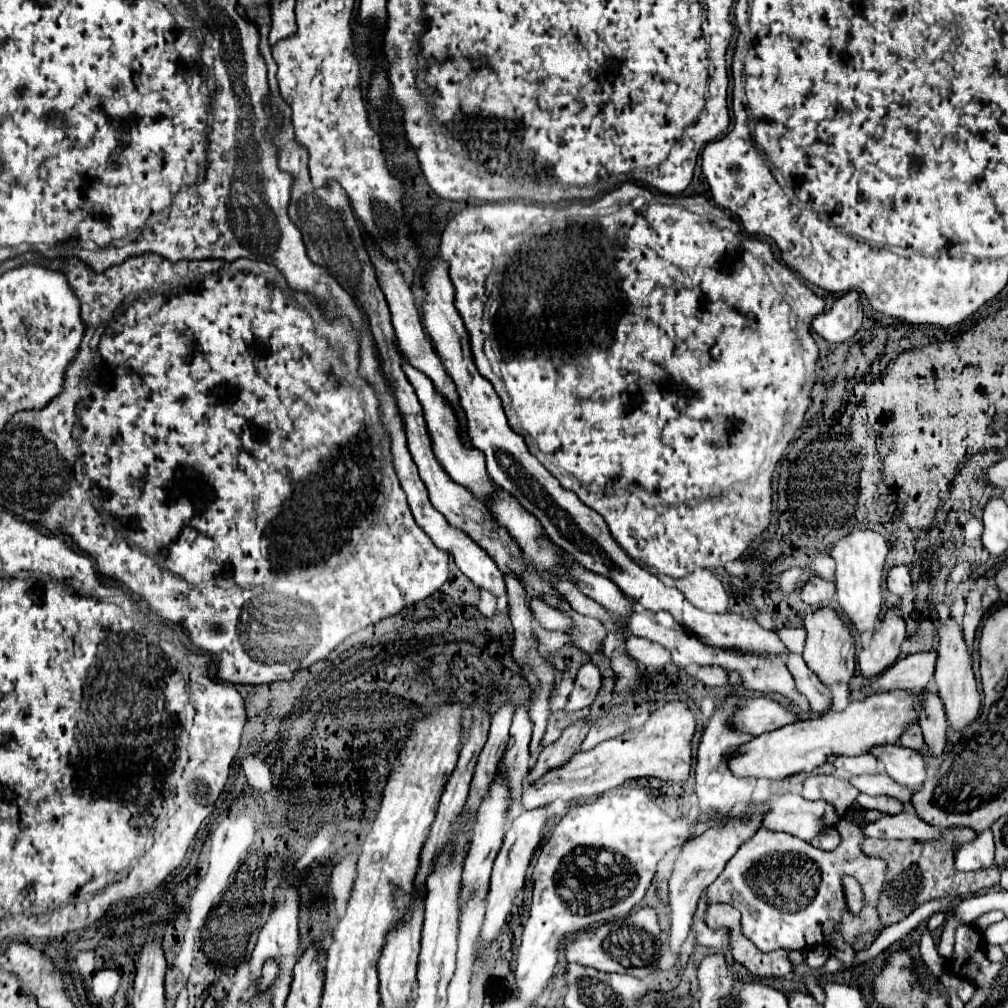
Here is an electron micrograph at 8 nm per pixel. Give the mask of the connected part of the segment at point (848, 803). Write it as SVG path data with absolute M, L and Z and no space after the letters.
M808 776L804 782L804 798L832 802L840 816L844 816L856 802L858 790L848 786L846 778L834 776Z

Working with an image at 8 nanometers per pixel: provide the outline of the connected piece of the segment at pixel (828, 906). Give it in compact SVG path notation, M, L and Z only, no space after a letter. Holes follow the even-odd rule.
M844 818L844 822L840 822L840 836L842 844L832 852L824 852L792 834L762 828L752 840L740 846L714 884L708 886L706 902L722 902L740 910L744 936L748 936L762 952L826 946L838 924L846 942L852 944L856 934L878 928L876 898L884 888L884 862L862 854L860 842L864 834L856 822ZM848 875L857 878L866 894L866 908L862 909L860 916L846 910L842 876Z

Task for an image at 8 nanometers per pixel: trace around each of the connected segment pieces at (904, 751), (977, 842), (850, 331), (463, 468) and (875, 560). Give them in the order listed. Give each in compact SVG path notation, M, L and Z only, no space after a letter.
M884 744L870 748L870 754L886 766L886 774L898 784L918 788L926 778L924 758L916 750L896 744Z
M990 830L978 832L976 838L970 842L956 844L954 856L956 856L954 866L956 870L962 870L962 872L998 866L994 860L994 838Z
M848 292L834 302L834 306L816 316L812 322L814 332L818 332L828 342L848 342L860 328L864 320L864 306L858 292Z
M402 366L408 382L414 386L416 394L418 394L418 400L422 402L424 406L424 418L426 418L426 426L428 426L428 434L432 438L432 450L434 450L434 456L436 460L440 462L440 466L444 468L444 472L456 482L456 484L462 484L464 488L468 488L476 498L484 500L488 496L492 496L494 492L494 484L492 480L488 478L486 474L486 466L484 466L484 454L480 454L480 450L476 448L466 448L460 434L458 434L458 422L456 422L456 416L454 412L448 408L448 404L444 402L444 398L436 392L432 380L422 374L420 370L416 370L414 366Z
M856 530L832 548L836 560L836 596L842 612L858 632L872 632L882 610L882 578L888 554L886 540L872 530Z

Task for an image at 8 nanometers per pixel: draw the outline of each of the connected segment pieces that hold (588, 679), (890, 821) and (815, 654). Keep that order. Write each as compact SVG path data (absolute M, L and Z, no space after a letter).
M592 662L584 664L574 678L574 690L572 690L564 710L566 712L576 712L576 710L588 708L594 702L594 698L600 690L600 684L602 684L600 670Z
M900 812L896 816L882 816L876 822L868 824L868 830L864 830L870 838L914 838L914 840L940 840L944 832L928 826L922 818L918 818L914 812Z
M818 608L810 616L806 616L804 626L808 630L806 648L804 648L804 660L808 668L820 678L822 684L848 684L848 680L854 674L854 638L850 634L850 628L838 618L838 614L832 608Z

